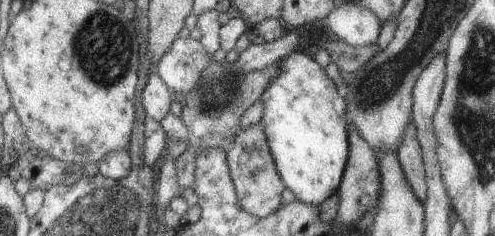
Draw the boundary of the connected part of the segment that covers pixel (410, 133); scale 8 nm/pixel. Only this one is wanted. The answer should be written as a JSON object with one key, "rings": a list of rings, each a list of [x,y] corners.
{"rings":[[[412,119],[407,120],[404,126],[396,153],[413,194],[422,203],[426,197],[426,180],[420,146]]]}

